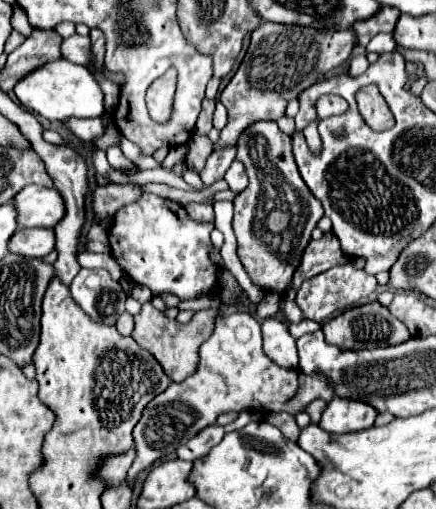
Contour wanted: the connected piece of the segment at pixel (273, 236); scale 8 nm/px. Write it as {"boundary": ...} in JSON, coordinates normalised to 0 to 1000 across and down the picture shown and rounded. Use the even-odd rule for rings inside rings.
{"boundary":[[[594,238],[567,250],[544,277],[544,312],[562,324],[571,344],[567,371],[539,387],[534,454],[544,466],[544,501],[585,560],[612,572],[654,576],[690,513],[690,497],[713,473],[713,454],[727,446],[727,434],[741,426],[736,399],[718,391],[709,367],[700,363],[700,356],[690,356],[690,344],[681,340],[681,324],[667,301],[667,269],[640,257],[631,238]]]}

